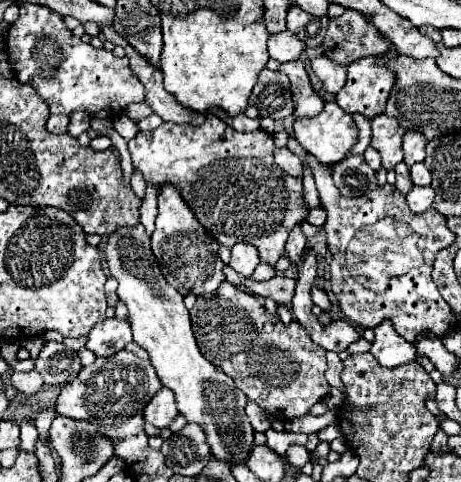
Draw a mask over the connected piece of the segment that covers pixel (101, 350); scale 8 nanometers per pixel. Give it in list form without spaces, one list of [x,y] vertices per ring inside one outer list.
[[[105,318],[97,326],[91,328],[87,336],[87,348],[95,356],[111,356],[123,350],[129,342],[133,340],[131,336],[131,326],[129,320],[119,320],[119,318]]]

